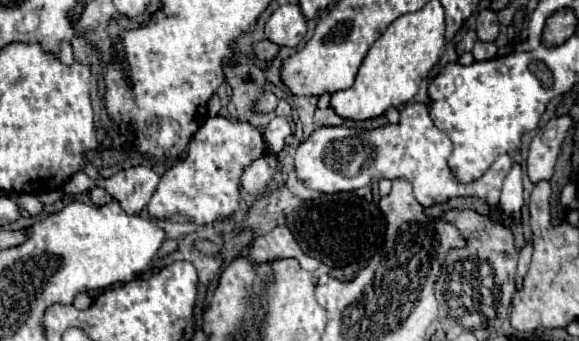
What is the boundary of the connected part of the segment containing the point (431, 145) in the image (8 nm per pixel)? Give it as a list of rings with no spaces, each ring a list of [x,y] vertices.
[[[409,103],[401,109],[401,119],[397,125],[387,125],[373,131],[357,131],[347,127],[321,127],[313,131],[311,137],[297,149],[295,173],[297,181],[309,189],[341,191],[355,191],[371,183],[371,179],[379,181],[381,177],[405,177],[411,181],[415,199],[423,207],[431,207],[453,197],[479,197],[489,207],[497,209],[501,185],[513,167],[513,159],[505,153],[479,181],[471,185],[459,185],[453,181],[451,171],[447,167],[447,157],[451,155],[451,151],[451,139],[433,123],[429,115],[429,105]]]

